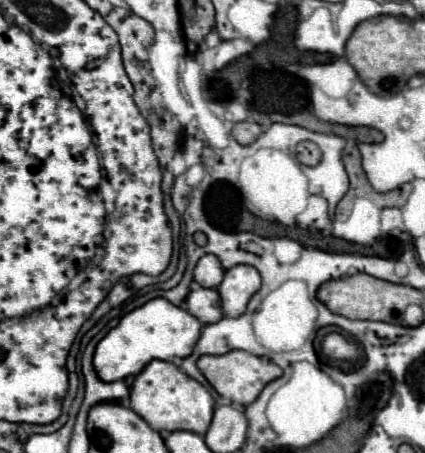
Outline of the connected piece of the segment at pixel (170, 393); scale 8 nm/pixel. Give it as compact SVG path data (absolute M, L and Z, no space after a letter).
M152 360L136 376L132 392L130 392L130 406L156 432L188 430L188 432L196 432L204 436L214 414L212 394L196 380L190 380L190 376L186 376L178 366L164 360Z

